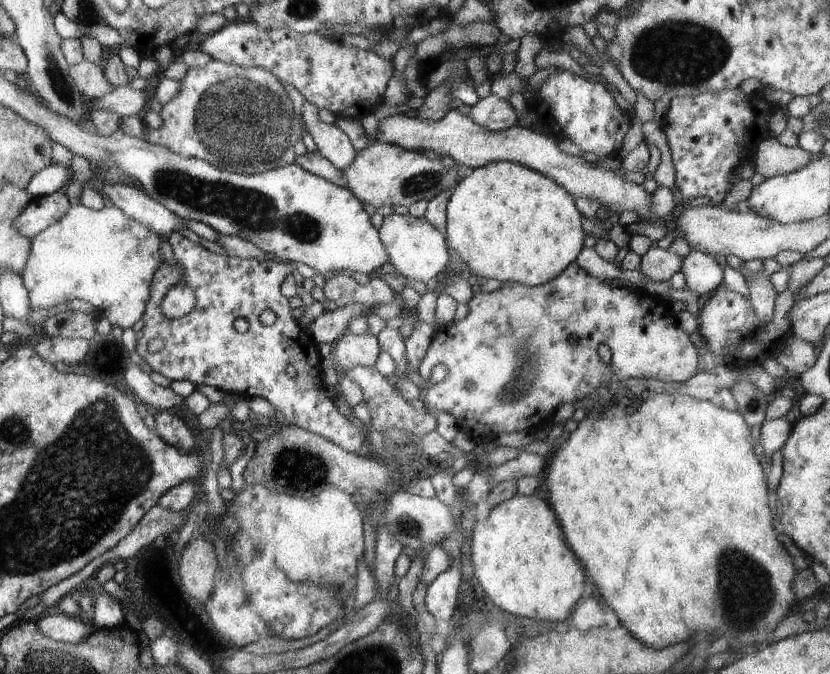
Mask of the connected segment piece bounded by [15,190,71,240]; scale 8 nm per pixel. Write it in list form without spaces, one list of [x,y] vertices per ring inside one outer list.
[[[65,190],[53,192],[42,198],[33,198],[17,218],[15,227],[21,235],[32,240],[44,229],[63,219],[70,207]]]

